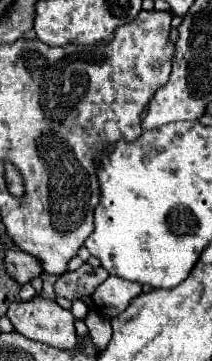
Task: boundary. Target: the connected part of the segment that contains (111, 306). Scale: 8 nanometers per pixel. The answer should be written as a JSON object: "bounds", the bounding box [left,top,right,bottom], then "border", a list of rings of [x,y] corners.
{"bounds":[92,277,142,317],"border":[[[108,277],[98,289],[96,293],[92,293],[92,303],[94,303],[94,311],[102,317],[116,317],[118,313],[122,313],[128,303],[138,297],[142,293],[142,285],[140,283],[132,283],[120,277]]]}

